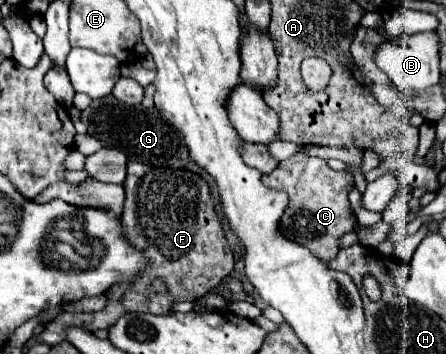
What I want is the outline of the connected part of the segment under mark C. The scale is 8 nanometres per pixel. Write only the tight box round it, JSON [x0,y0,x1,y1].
[261,153,357,261]

